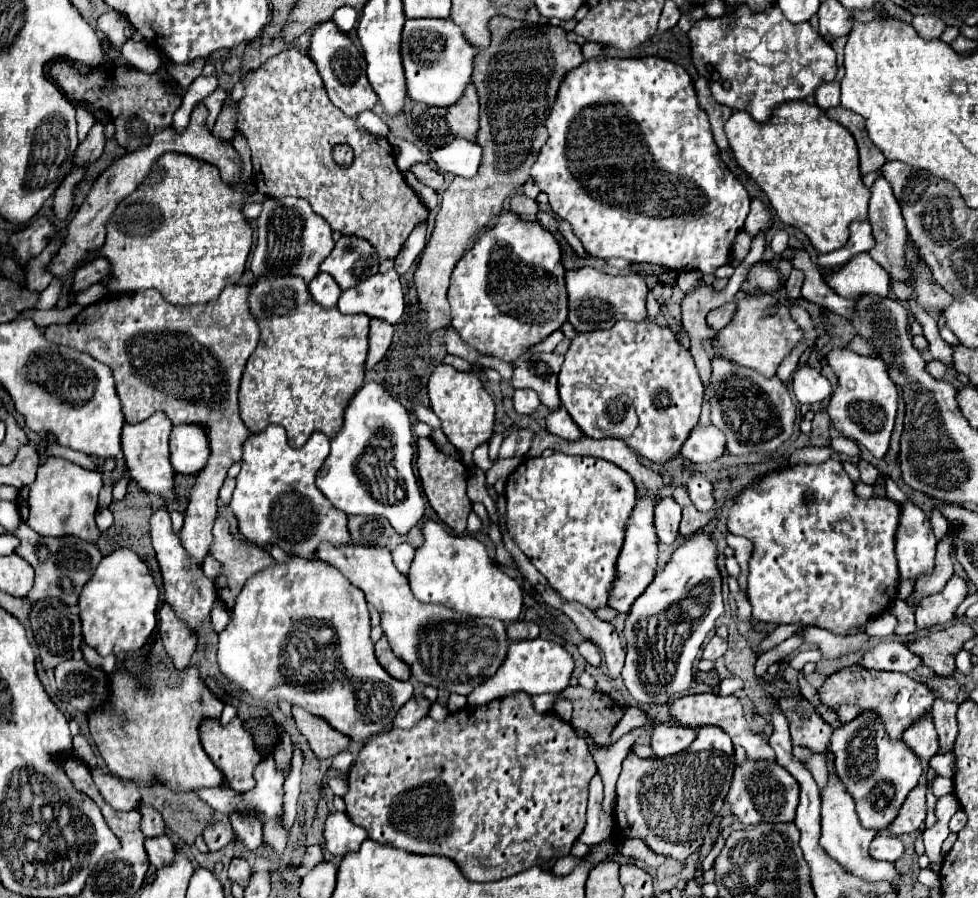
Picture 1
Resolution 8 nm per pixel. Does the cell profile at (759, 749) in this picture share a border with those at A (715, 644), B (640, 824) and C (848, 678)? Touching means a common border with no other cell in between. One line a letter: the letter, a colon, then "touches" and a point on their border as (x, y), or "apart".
A: apart
B: touches (721, 729)
C: apart

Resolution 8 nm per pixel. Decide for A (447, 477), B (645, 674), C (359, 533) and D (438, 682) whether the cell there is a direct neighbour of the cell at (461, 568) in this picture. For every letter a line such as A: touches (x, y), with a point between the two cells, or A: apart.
A: touches (456, 533)
B: apart
C: touches (422, 539)
D: touches (448, 607)

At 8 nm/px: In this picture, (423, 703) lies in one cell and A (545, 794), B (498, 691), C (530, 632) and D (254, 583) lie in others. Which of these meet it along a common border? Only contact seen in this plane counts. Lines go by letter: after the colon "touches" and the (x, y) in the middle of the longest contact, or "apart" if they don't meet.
A: touches (412, 727)
B: apart
C: apart
D: touches (400, 709)

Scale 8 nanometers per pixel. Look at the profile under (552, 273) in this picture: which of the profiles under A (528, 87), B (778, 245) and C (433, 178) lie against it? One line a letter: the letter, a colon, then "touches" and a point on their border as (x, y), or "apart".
A: touches (458, 261)
B: apart
C: apart

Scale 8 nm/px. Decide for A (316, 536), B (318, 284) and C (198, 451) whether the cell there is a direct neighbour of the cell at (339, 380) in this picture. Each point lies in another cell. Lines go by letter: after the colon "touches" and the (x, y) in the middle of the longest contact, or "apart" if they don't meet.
A: touches (287, 436)
B: touches (315, 300)
C: apart

